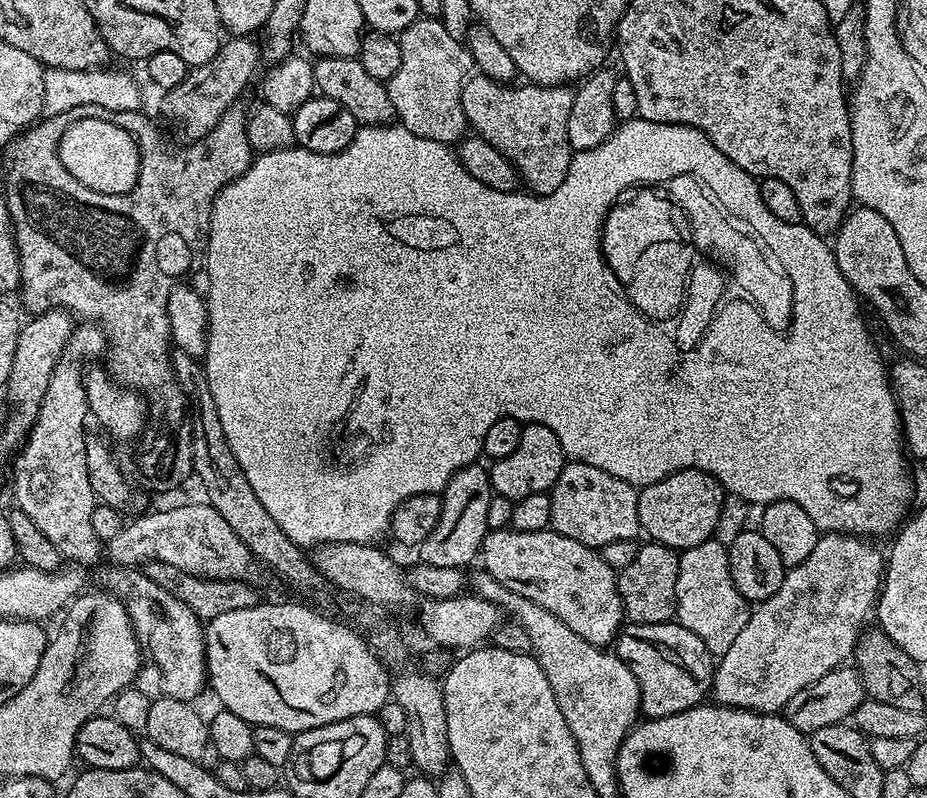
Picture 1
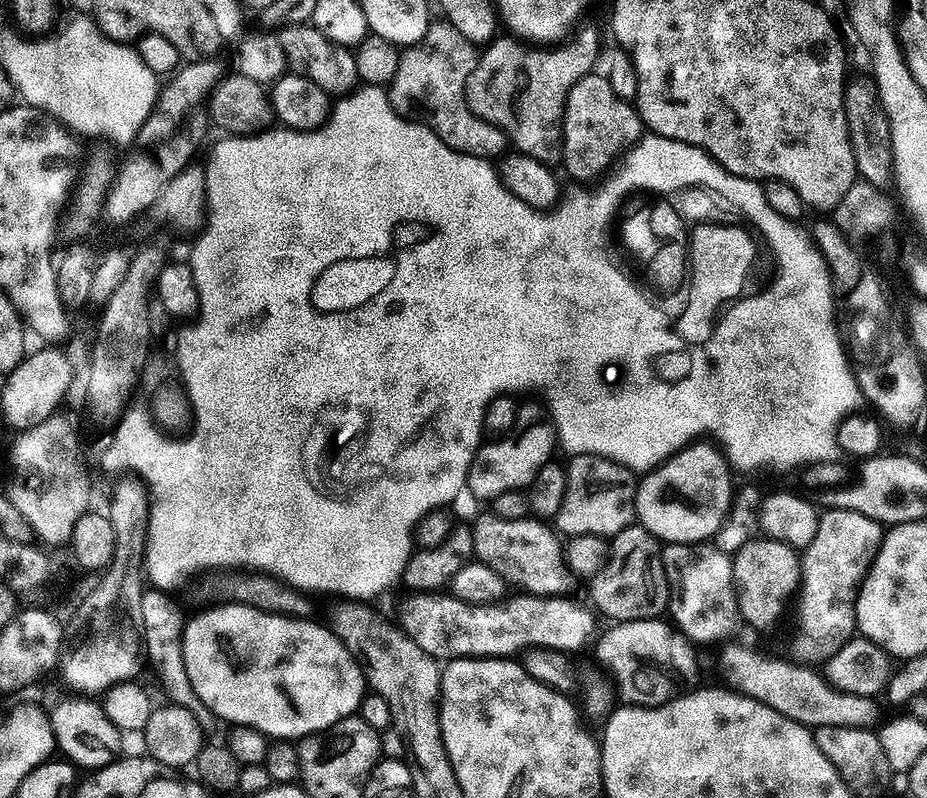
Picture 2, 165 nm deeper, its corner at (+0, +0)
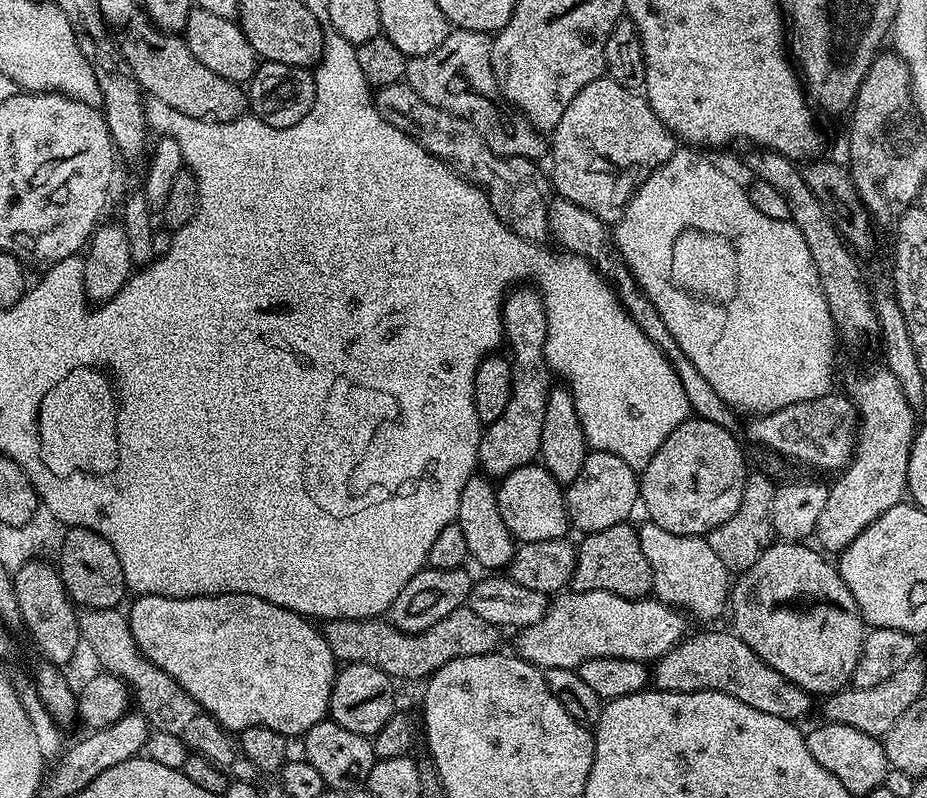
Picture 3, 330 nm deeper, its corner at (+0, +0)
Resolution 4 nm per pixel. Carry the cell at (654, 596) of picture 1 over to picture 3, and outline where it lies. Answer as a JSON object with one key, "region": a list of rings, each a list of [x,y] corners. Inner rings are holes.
{"region":[[[625,522],[618,526],[610,526],[606,530],[598,530],[597,532],[589,532],[583,537],[584,541],[579,541],[576,550],[576,565],[574,566],[574,574],[572,575],[572,583],[570,585],[573,592],[589,592],[590,590],[606,590],[610,594],[618,594],[625,596],[627,600],[638,600],[647,597],[652,592],[652,571],[650,570],[650,562],[646,558],[646,554],[642,554],[642,542],[640,541],[639,531],[635,527],[631,528],[631,523]]]}

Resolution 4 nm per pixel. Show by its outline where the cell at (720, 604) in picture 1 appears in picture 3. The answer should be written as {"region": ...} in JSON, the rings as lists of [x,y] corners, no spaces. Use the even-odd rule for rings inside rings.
{"region":[[[651,522],[639,525],[638,531],[642,554],[650,562],[655,599],[700,620],[716,620],[723,612],[725,615],[730,600],[730,573],[705,537],[670,534],[670,530]]]}

